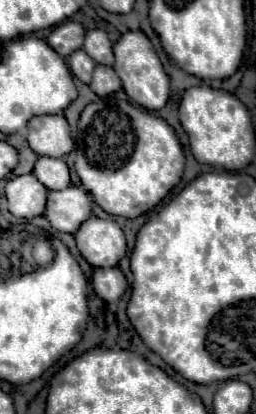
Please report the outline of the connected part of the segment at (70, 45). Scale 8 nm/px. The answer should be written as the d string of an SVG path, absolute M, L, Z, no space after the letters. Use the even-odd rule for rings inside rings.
M65 21L53 29L53 33L47 37L49 45L61 55L69 57L73 51L81 49L85 39L85 27L75 21Z

